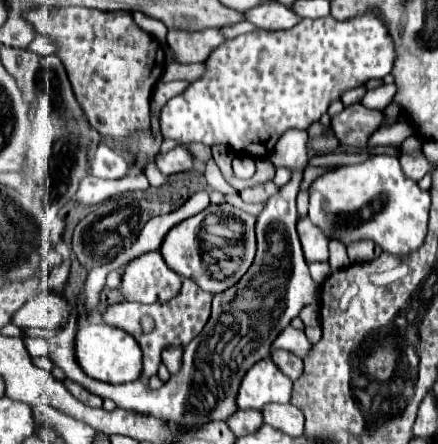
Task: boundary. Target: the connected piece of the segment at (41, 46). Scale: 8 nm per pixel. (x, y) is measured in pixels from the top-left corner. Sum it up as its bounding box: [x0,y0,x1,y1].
[27,35,57,55]

